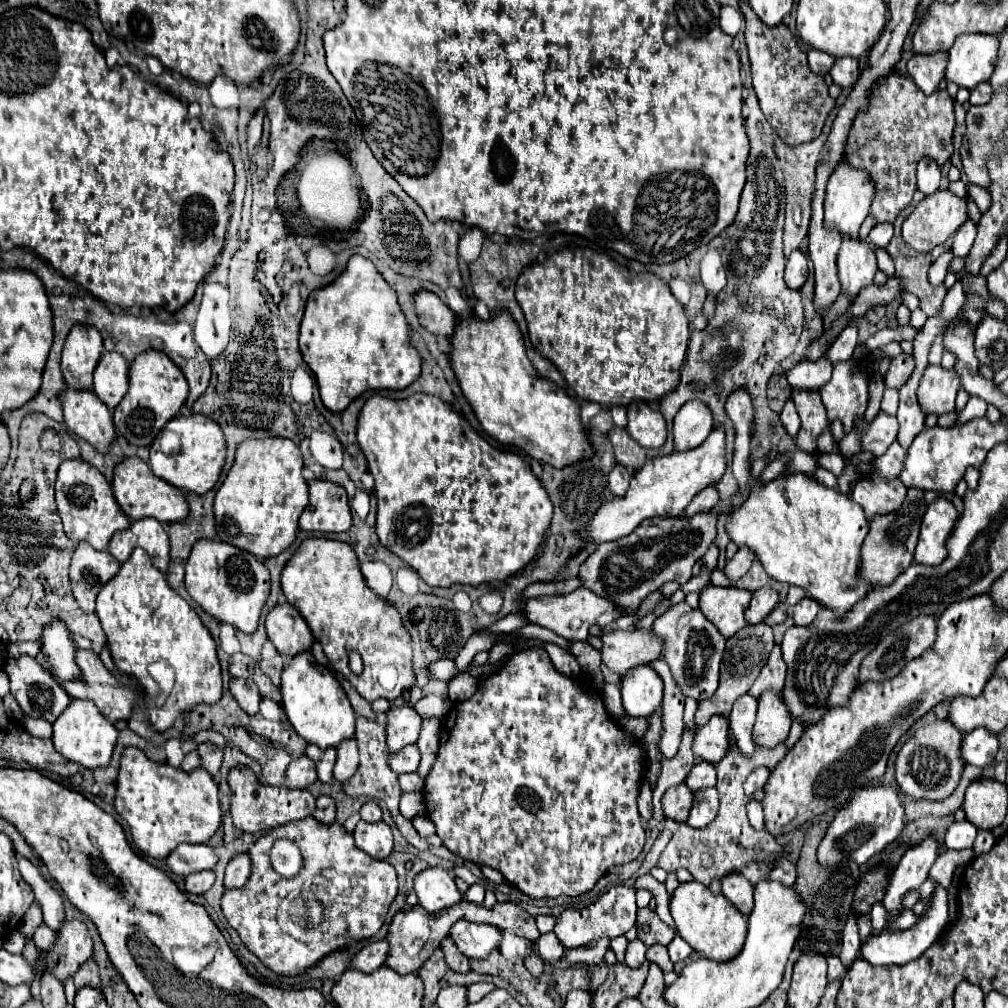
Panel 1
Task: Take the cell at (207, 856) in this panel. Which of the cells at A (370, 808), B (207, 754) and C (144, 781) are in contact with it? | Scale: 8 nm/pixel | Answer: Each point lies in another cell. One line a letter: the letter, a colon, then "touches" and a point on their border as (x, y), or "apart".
A: apart
B: apart
C: touches (185, 843)

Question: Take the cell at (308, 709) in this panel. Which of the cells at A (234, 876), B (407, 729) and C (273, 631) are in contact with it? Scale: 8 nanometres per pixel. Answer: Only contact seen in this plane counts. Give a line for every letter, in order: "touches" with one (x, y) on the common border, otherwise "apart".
A: apart
B: apart
C: touches (298, 653)

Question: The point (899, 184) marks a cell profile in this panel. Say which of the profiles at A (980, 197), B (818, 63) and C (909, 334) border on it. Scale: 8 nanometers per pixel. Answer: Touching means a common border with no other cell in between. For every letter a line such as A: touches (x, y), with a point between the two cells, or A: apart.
A: apart
B: apart
C: apart

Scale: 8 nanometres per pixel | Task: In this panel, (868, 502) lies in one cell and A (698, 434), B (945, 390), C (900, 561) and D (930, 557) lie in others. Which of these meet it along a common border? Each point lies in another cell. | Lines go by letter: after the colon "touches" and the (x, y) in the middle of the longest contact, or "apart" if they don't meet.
A: apart
B: apart
C: touches (894, 511)
D: apart

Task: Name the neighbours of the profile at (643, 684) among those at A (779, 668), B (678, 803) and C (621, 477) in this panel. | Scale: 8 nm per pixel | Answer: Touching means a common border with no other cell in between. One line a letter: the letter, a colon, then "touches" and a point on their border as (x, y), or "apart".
A: apart
B: apart
C: apart

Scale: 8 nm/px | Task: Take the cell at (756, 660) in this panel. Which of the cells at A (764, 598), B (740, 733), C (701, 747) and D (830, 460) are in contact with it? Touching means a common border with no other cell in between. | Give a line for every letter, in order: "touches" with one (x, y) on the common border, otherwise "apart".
A: touches (754, 624)
B: touches (734, 702)
C: touches (711, 718)
D: apart

